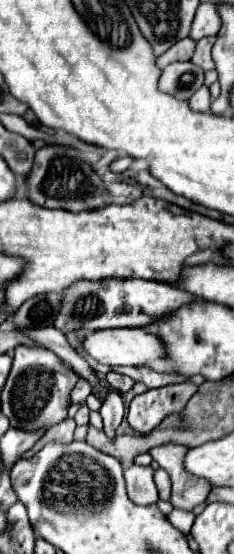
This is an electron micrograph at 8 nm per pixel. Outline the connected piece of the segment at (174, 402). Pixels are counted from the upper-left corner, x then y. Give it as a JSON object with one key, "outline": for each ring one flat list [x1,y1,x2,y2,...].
{"outline":[[191,382,147,390,145,394,133,398,127,412,127,422,135,432,149,434,153,428,157,428,163,422,165,416,181,414,185,410,187,400,195,392,197,386]]}

